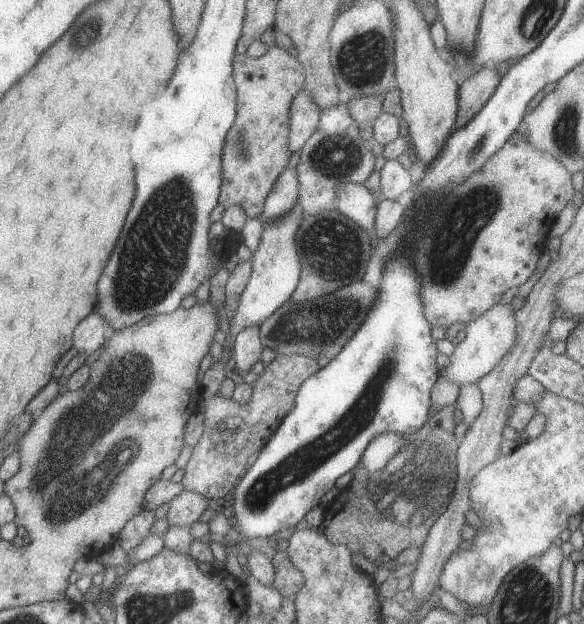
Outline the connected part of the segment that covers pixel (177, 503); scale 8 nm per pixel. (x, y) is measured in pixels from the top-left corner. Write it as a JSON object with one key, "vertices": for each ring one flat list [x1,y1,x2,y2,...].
{"vertices":[[185,490,171,500,167,516,170,527,173,525,191,527,213,506,211,499,203,493]]}

